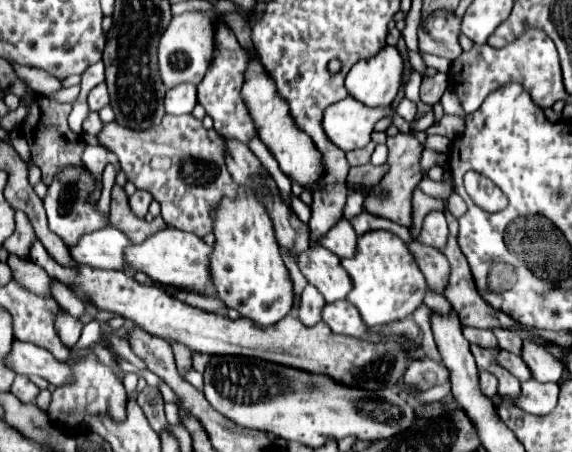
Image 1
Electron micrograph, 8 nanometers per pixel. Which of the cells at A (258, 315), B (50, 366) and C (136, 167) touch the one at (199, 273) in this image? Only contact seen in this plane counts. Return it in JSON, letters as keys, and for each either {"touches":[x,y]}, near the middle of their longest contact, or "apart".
{"A":{"touches":[210,273]},"B":"apart","C":{"touches":[185,230]}}

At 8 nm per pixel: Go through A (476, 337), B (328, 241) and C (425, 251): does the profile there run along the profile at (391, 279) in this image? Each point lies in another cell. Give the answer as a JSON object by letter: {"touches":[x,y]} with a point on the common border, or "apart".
{"A":"apart","B":{"touches":[353,250]},"C":{"touches":[417,264]}}

